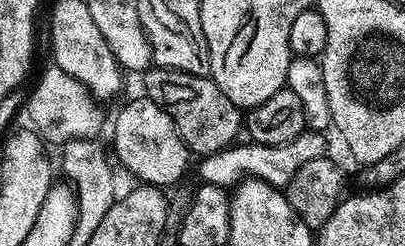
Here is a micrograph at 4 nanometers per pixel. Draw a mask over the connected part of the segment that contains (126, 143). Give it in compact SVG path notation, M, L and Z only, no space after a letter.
M147 97L132 99L116 115L116 124L112 127L112 143L116 146L116 155L120 163L132 175L137 175L139 182L161 189L168 189L188 171L190 152L182 141L174 121Z

